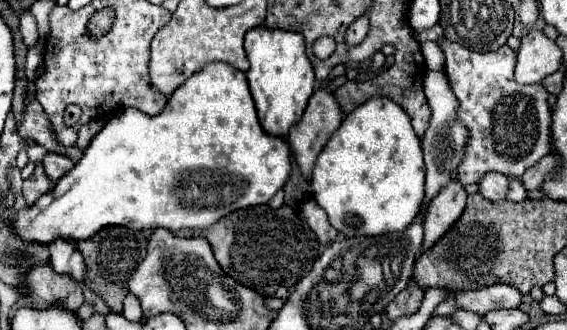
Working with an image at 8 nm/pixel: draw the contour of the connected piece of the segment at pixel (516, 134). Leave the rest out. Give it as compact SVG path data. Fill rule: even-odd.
M447 38L437 40L437 44L445 56L449 84L459 98L459 122L471 132L463 164L457 172L459 182L463 186L477 184L487 172L519 178L551 152L551 108L547 104L547 90L543 84L523 86L515 82L515 52L509 46L501 46L497 52L477 54ZM497 104L499 110L495 110Z

